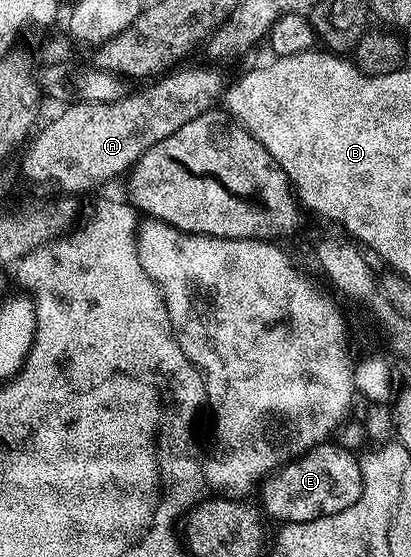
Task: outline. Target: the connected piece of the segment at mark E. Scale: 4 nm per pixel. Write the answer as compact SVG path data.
M339 443L316 445L308 453L288 461L264 478L262 509L267 516L269 513L274 520L284 525L306 523L319 517L338 515L338 511L354 507L362 495L363 486L360 462L353 450L344 449Z

